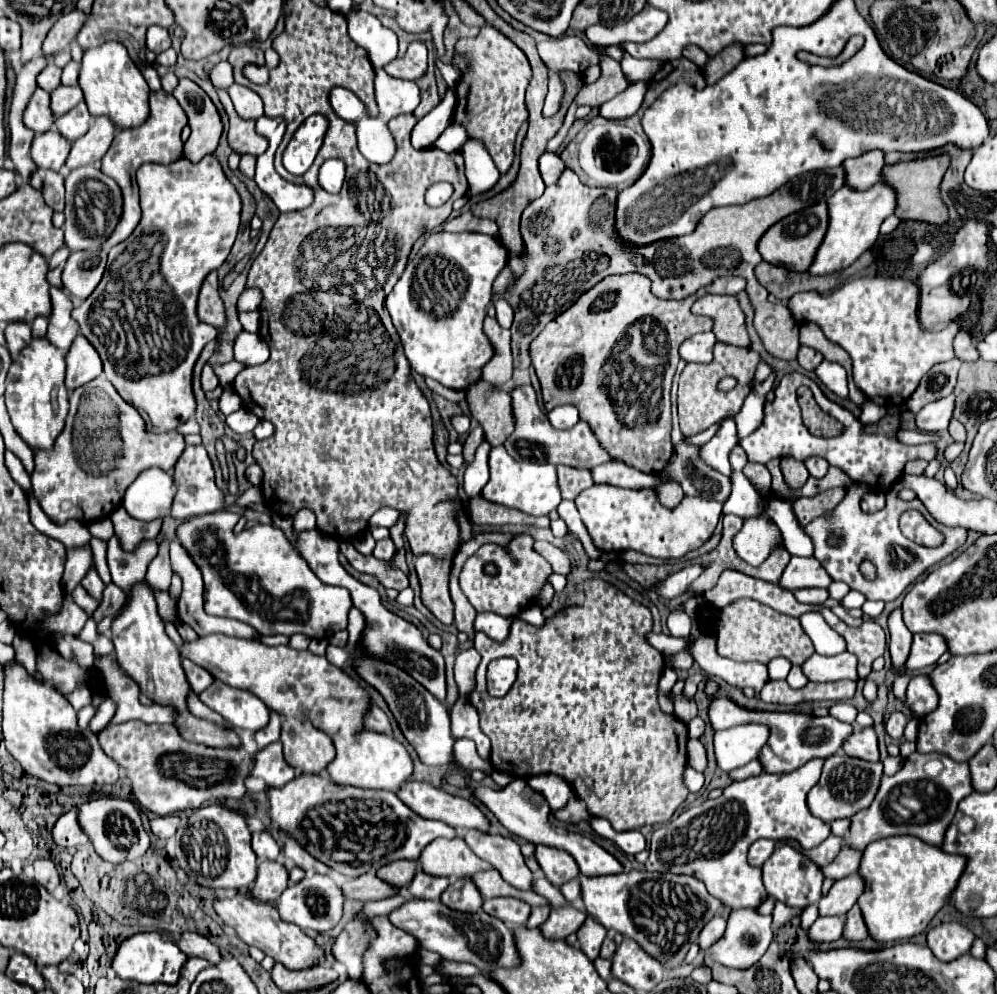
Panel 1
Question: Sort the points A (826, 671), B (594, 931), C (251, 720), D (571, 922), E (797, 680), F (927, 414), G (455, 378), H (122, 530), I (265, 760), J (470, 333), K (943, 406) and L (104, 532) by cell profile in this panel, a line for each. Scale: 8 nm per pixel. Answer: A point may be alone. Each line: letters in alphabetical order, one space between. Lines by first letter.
A
B
C
D
E
F K
G J
H
I
L

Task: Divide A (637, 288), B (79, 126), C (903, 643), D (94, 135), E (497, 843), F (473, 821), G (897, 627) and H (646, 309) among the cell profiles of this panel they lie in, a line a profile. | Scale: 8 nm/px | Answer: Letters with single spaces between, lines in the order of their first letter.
A H
B
C G
D
E
F

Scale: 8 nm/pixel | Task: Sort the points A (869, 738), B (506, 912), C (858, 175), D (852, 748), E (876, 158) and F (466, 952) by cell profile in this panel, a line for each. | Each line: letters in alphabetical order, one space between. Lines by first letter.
A D
B
C E
F

